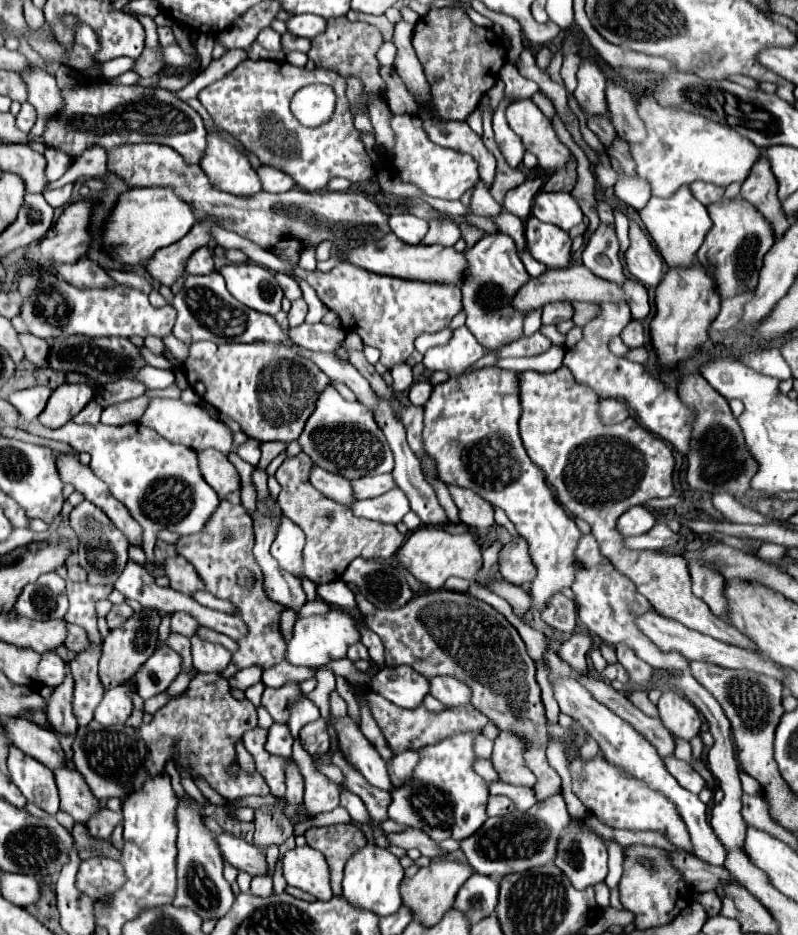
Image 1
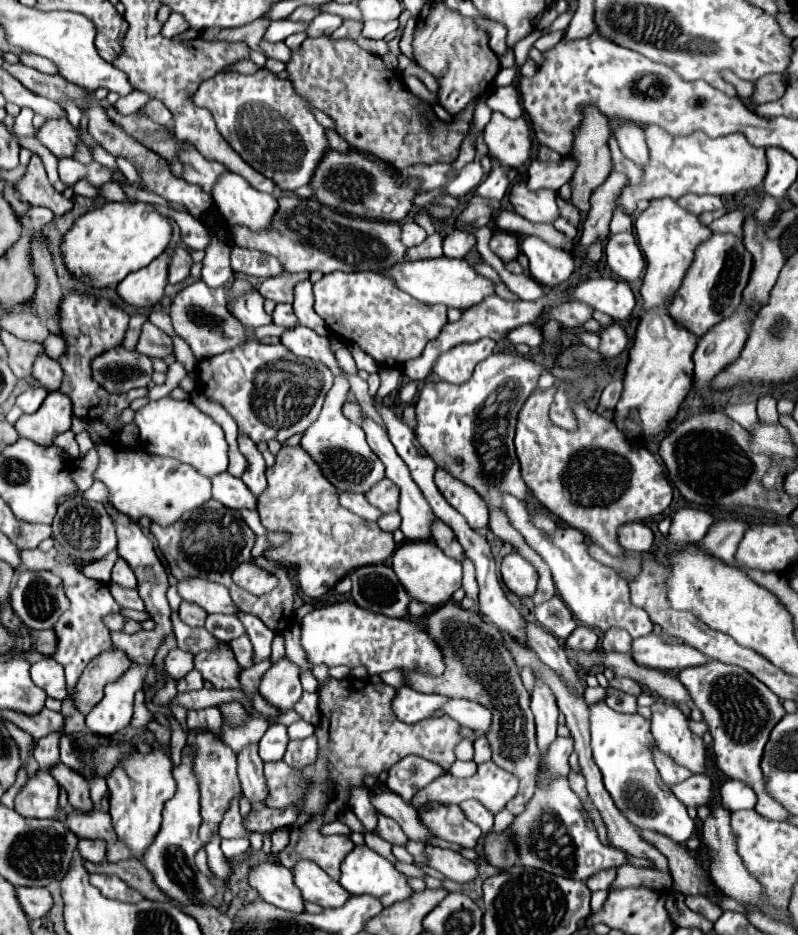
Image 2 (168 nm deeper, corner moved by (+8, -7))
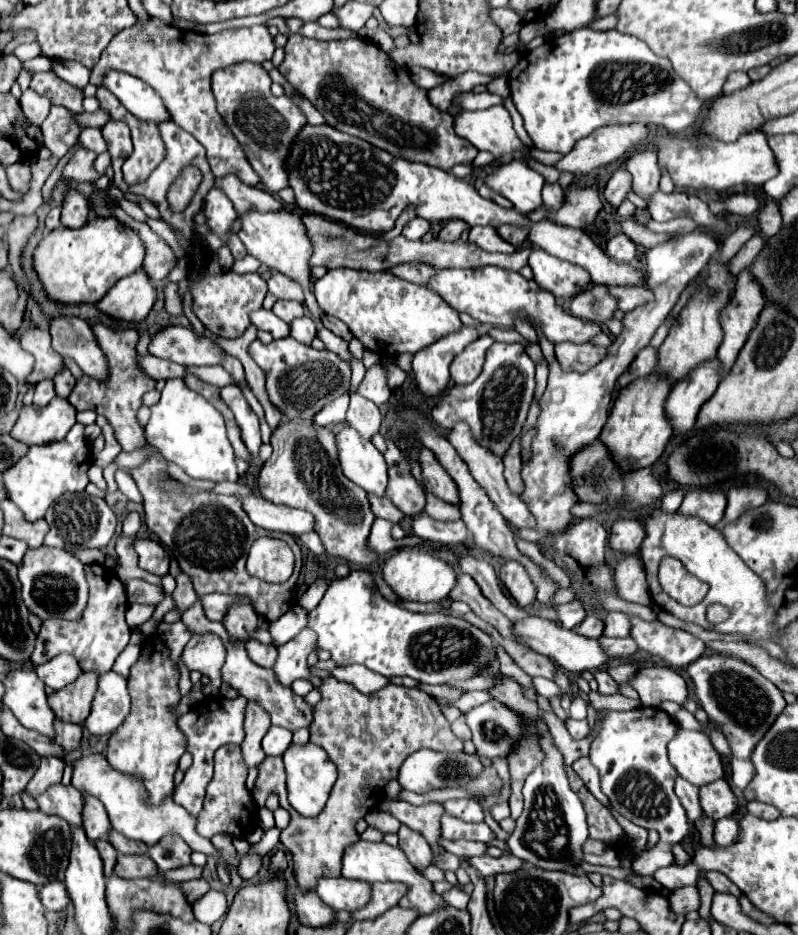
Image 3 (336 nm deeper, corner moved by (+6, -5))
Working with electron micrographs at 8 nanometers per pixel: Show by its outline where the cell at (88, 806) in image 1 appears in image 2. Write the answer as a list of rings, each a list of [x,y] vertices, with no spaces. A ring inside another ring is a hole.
[[[68,809],[68,813],[70,815],[66,819],[66,827],[80,839],[100,839],[100,841],[106,841],[108,845],[120,841],[120,837],[116,837],[114,833],[112,819],[108,813],[104,811],[76,813],[74,809]]]

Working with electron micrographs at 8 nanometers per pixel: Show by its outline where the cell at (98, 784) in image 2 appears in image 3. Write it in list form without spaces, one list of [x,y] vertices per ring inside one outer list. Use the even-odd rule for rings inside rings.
[[[132,629],[132,639],[130,639],[130,643],[126,645],[126,649],[118,655],[118,659],[116,659],[114,667],[112,667],[112,671],[116,671],[118,675],[122,675],[124,679],[130,677],[130,667],[132,667],[132,663],[138,661],[142,639],[144,639],[144,637],[142,637],[136,629]]]

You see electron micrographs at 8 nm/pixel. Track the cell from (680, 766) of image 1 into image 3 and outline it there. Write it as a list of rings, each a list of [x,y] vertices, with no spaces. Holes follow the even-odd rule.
[[[718,779],[700,787],[700,807],[708,817],[716,821],[734,813],[736,797],[730,785],[724,779]]]

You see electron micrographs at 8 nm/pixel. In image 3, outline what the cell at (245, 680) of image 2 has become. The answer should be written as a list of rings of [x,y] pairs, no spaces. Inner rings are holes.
[[[296,605],[292,607],[292,611],[288,611],[280,621],[276,623],[270,623],[270,635],[272,635],[272,641],[274,645],[284,645],[288,639],[294,639],[296,633],[306,627],[306,611]]]

